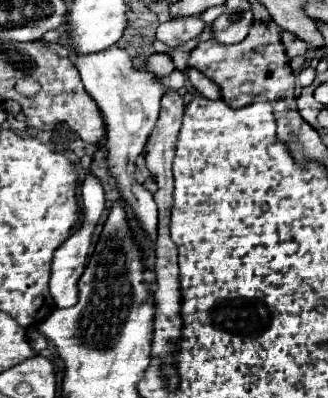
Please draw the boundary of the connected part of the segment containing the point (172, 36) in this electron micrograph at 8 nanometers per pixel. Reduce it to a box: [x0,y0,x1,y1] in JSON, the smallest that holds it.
[155,16,205,48]

